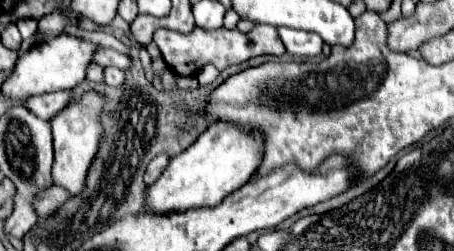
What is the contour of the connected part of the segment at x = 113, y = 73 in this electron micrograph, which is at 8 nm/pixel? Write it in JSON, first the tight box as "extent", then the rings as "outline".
{"extent":[104,68,124,86],"outline":[[[106,68],[106,72],[104,72],[104,76],[106,76],[106,84],[108,86],[120,86],[120,84],[124,84],[124,72],[120,70],[120,68]]]}

